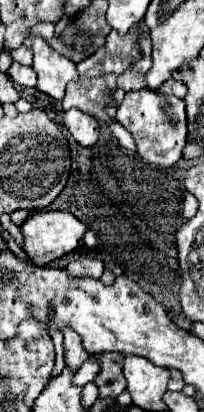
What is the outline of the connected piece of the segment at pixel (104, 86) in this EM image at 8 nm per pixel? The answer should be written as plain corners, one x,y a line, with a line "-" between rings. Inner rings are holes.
136,25
124,37
120,37
118,33
110,31
110,35
106,37
104,47
98,53
94,53
92,57
88,57
88,59
84,59
84,61
80,61
76,65
80,77
78,77
76,83
70,83
68,85
66,97
62,99
64,111
68,111
70,107
78,107
84,113
90,113
96,119
107,122
113,135
118,139
118,143
132,152
136,152
136,145
132,135
120,123
112,122
117,111
117,103
112,95
116,91
118,75
124,73
138,57
140,57
140,51
138,51
138,27

